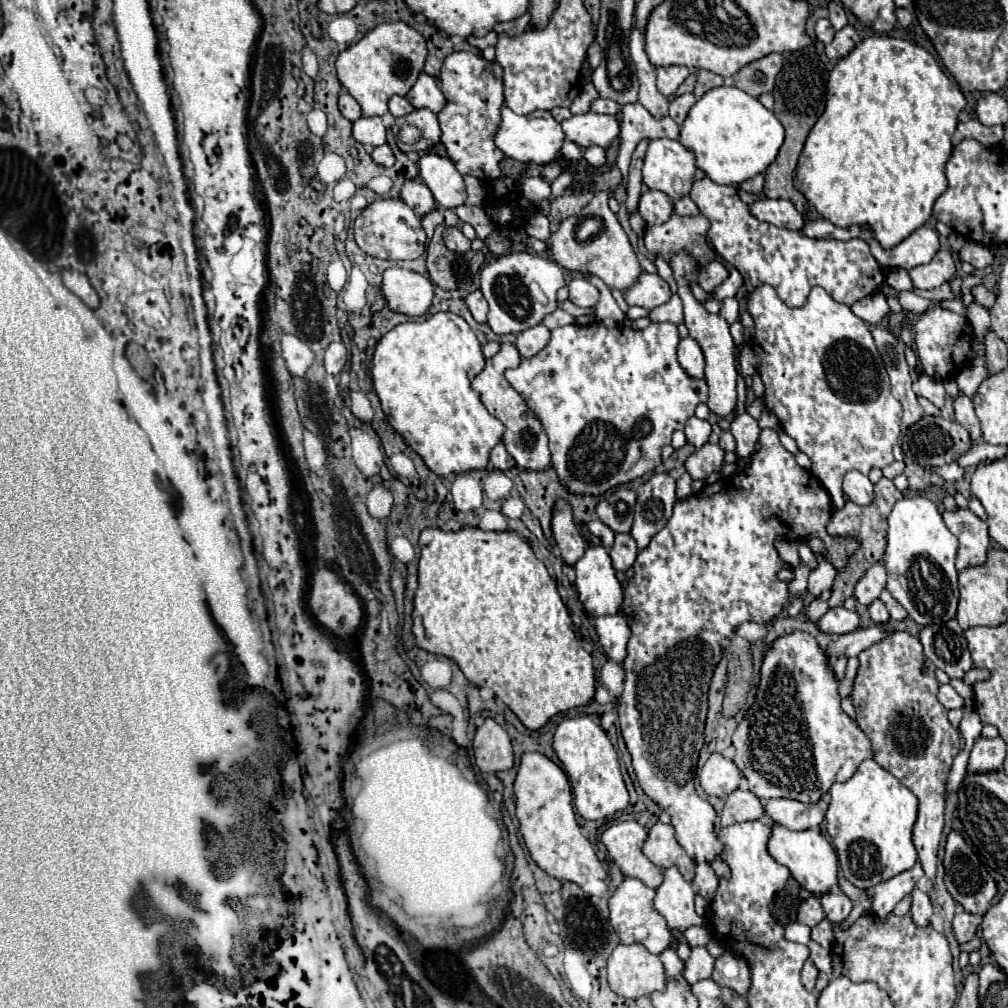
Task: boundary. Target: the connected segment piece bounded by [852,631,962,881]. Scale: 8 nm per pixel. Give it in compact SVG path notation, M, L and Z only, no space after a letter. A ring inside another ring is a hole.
M896 631L888 639L868 647L868 651L862 651L858 659L860 667L852 691L856 721L872 741L876 751L874 761L888 769L920 801L912 839L926 877L934 881L936 851L944 827L944 785L952 759L962 749L960 733L948 723L948 711L936 697L940 685L918 637ZM914 727L918 735L908 735Z

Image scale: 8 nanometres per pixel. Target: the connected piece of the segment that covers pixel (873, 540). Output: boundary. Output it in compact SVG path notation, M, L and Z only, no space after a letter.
M884 477L874 485L874 493L876 495L876 501L874 501L872 505L868 505L868 507L860 507L860 505L852 503L852 501L846 501L846 505L844 505L840 511L836 511L836 513L832 515L832 519L830 519L828 527L826 527L826 531L828 531L830 537L848 537L848 539L856 539L856 541L858 541L856 553L848 557L846 567L840 569L838 575L836 575L836 579L834 579L832 597L830 597L830 601L828 601L830 607L838 607L838 605L842 605L848 597L852 597L854 585L856 585L856 581L860 579L860 575L864 575L864 571L866 571L872 563L880 561L882 555L884 555L884 549L886 549L886 529L888 529L886 519L888 519L888 515L890 515L894 503L902 497L902 493L894 487L894 483L892 483L890 479L884 479Z

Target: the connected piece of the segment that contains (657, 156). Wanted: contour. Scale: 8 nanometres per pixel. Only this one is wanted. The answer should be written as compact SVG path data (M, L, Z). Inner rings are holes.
M654 139L644 157L644 185L666 193L672 201L688 195L694 183L694 155L672 139Z

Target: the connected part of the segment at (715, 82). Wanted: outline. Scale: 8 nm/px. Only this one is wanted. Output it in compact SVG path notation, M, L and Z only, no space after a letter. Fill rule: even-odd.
M704 69L696 71L694 97L696 97L696 99L700 99L706 91L710 91L710 89L714 89L714 87L720 87L720 85L722 85L722 81L724 81L724 79L722 79L720 75L712 73L712 71L704 71Z

